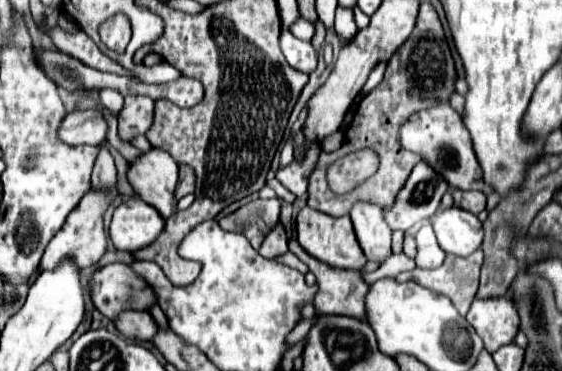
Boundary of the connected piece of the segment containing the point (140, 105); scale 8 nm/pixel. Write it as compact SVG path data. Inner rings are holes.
M125 96L125 108L119 116L119 136L131 140L137 134L145 134L153 122L153 100L147 96Z

